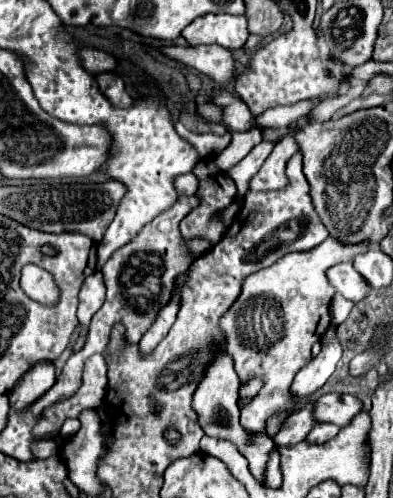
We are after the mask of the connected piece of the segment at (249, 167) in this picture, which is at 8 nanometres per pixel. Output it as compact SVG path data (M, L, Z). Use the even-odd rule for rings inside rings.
M264 140L264 142L260 142L244 160L240 160L234 168L228 170L228 176L236 182L236 188L238 188L236 198L238 198L238 200L244 198L244 194L246 194L246 190L248 190L250 178L260 170L260 166L264 164L264 160L270 156L272 148L274 148L274 144Z

